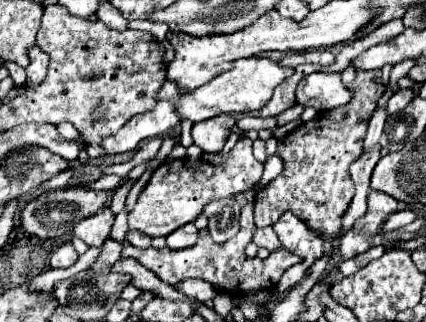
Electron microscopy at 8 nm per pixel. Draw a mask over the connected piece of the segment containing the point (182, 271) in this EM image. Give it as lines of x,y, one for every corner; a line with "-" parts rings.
247,202
241,210
241,230
235,238
227,240
225,244
215,244
211,240
209,230
201,230
199,232
199,242
187,250
155,250
155,248
147,248
147,250
135,250
135,246
125,246
121,258
135,258
139,264
143,264
147,270
155,272
163,282
175,284
175,282
183,282
187,278
207,278
217,290
229,292
229,294
245,294
251,290
273,290
281,278
281,274
293,266
299,264
303,258
291,254
287,248
277,248
275,252
271,252
271,256
267,258
249,258
245,254
245,246
251,242
251,234
253,234
253,204

